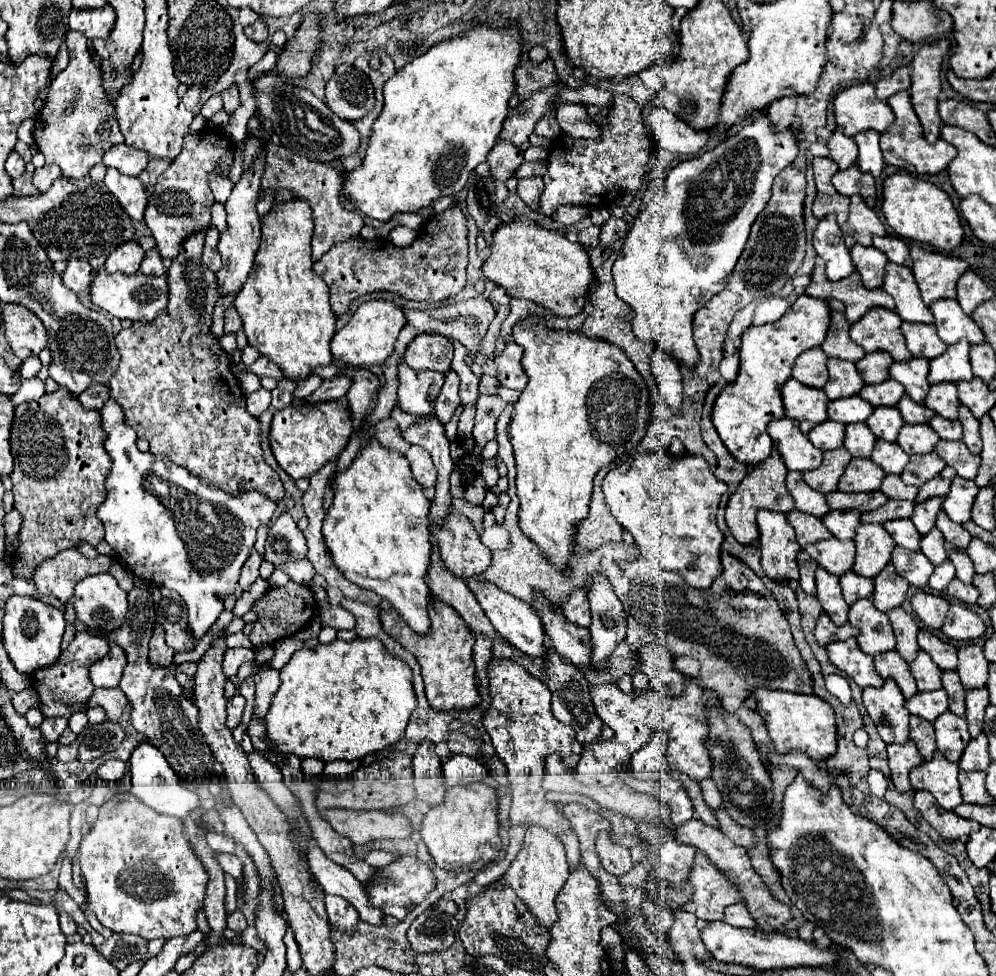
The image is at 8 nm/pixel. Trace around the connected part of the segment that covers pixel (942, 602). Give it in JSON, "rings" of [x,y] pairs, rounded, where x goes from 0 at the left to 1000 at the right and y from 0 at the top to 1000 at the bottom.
{"rings":[[[922,607],[916,611],[916,623],[918,627],[922,629],[922,633],[936,645],[944,645],[948,635],[950,635],[950,629],[952,629],[952,623],[954,623],[954,617],[944,611],[944,609],[934,609],[934,607]]]}

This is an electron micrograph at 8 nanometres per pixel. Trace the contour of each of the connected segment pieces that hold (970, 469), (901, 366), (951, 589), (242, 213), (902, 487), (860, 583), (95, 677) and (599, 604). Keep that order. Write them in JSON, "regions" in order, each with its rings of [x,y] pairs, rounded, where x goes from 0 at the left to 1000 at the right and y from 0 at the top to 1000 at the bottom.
{"regions":[[[[944,451],[938,459],[938,463],[952,475],[956,477],[964,490],[970,492],[978,492],[984,480],[984,467],[978,467],[976,463],[972,463],[968,453],[950,453]]],[[[916,367],[912,371],[898,371],[894,377],[894,387],[904,391],[910,398],[912,406],[922,414],[926,414],[934,400],[932,381],[934,381],[934,369]]],[[[958,592],[950,605],[952,611],[964,615],[966,619],[972,619],[972,621],[978,621],[980,615],[982,615],[982,605],[976,600],[976,598],[966,598],[962,592]]],[[[259,160],[257,168],[253,170],[253,174],[245,176],[241,186],[233,193],[233,199],[227,207],[227,227],[229,227],[229,236],[221,240],[221,248],[219,248],[219,258],[225,266],[225,275],[221,279],[217,279],[219,291],[221,291],[221,299],[229,301],[229,299],[239,299],[245,291],[245,287],[249,285],[253,273],[255,273],[255,260],[259,256],[261,250],[261,223],[257,219],[257,207],[261,203],[261,182],[265,176],[265,160]]],[[[892,486],[884,498],[884,502],[894,510],[894,512],[920,512],[922,500],[910,498],[902,488]]],[[[849,586],[847,590],[843,590],[843,600],[845,600],[845,609],[847,609],[847,615],[851,621],[855,621],[857,617],[861,617],[865,613],[873,613],[878,607],[876,594],[859,590],[857,586]]],[[[112,660],[110,668],[90,682],[90,697],[96,705],[116,705],[127,682],[124,666]]],[[[604,588],[596,590],[596,596],[590,605],[590,615],[594,625],[592,682],[598,684],[614,672],[618,660],[629,656],[631,639],[622,615]]]]}

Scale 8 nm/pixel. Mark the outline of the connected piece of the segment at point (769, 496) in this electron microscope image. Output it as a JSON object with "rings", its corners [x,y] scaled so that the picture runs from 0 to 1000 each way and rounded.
{"rings":[[[779,455],[775,457],[775,465],[765,473],[759,475],[749,490],[743,494],[741,502],[733,508],[731,520],[729,520],[729,537],[735,545],[735,549],[743,555],[743,557],[755,557],[761,553],[761,537],[759,537],[759,525],[765,520],[771,523],[781,523],[781,525],[793,525],[797,520],[797,512],[789,500],[789,477],[783,471],[783,463],[779,463]]]}

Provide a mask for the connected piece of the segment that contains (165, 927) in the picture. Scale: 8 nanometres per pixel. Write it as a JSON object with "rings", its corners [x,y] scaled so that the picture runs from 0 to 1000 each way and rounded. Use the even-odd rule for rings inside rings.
{"rings":[[[116,814],[100,826],[98,838],[80,865],[80,887],[86,902],[88,928],[102,949],[112,955],[153,961],[177,961],[197,953],[197,934],[205,926],[209,895],[183,855],[183,840],[163,836],[137,820],[133,814]]]}

